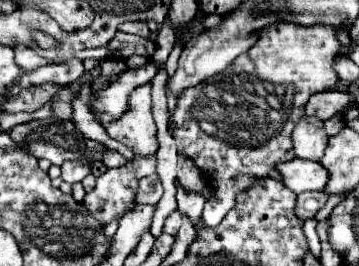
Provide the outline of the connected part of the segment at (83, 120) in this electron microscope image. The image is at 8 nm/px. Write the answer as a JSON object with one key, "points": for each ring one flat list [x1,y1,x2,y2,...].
{"points":[[91,80,83,86,81,94,73,100,73,118,75,118,73,124,79,126,79,130,83,132,83,136,101,142,105,148,113,148,113,150,117,150,119,154,123,154,127,160,131,160,131,158,133,158,133,150,131,150,129,146,121,144,121,142,111,140,111,138,107,136,107,132,103,130,103,126,101,126,99,122,96,122,95,116,91,114,91,110,89,110,88,106,91,94,90,86]]}

